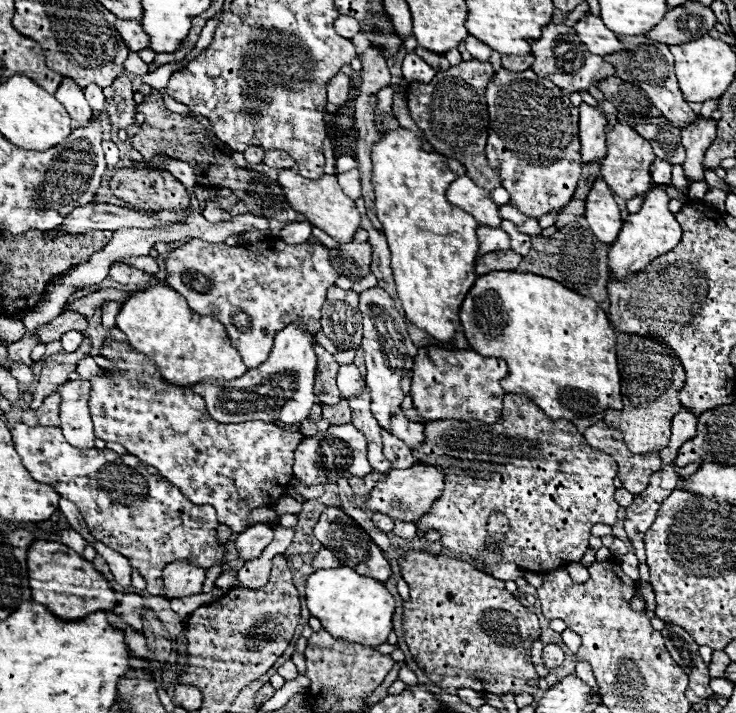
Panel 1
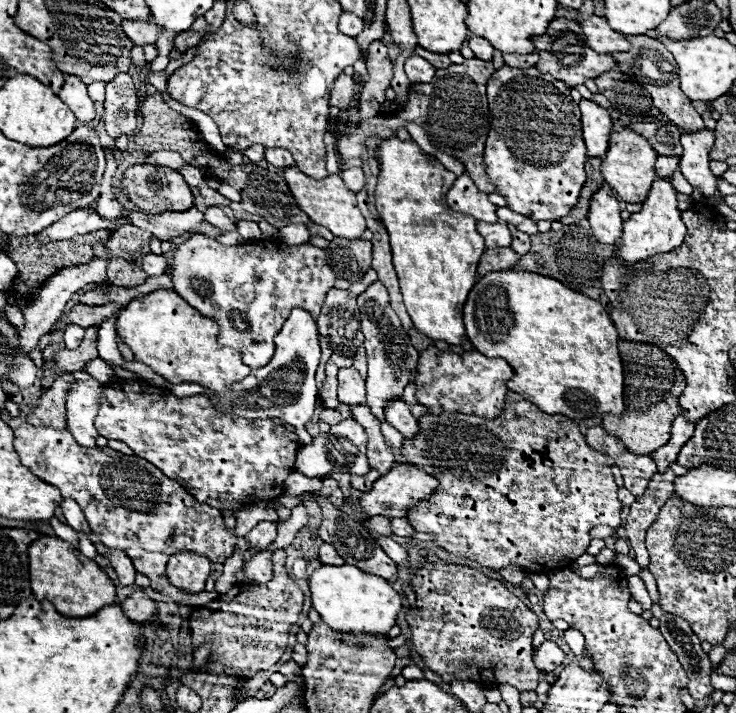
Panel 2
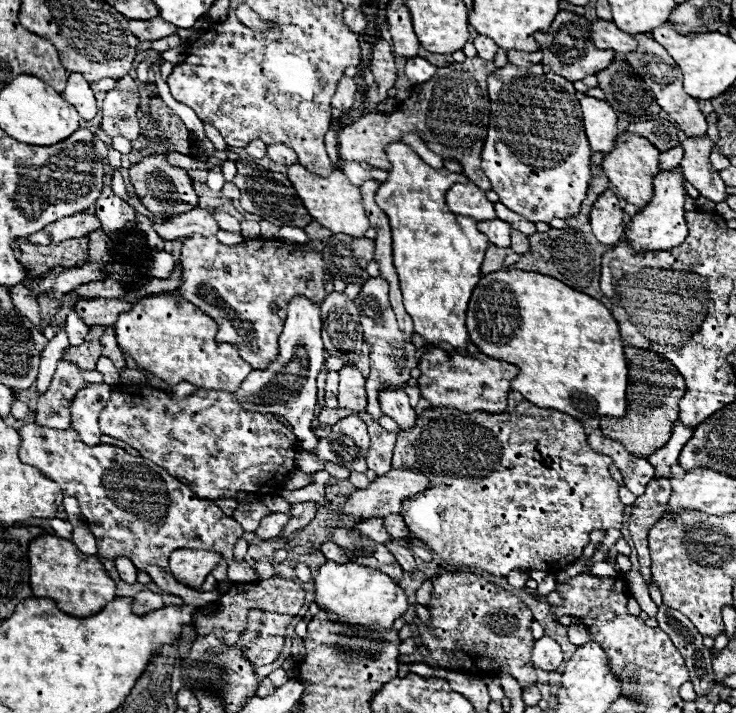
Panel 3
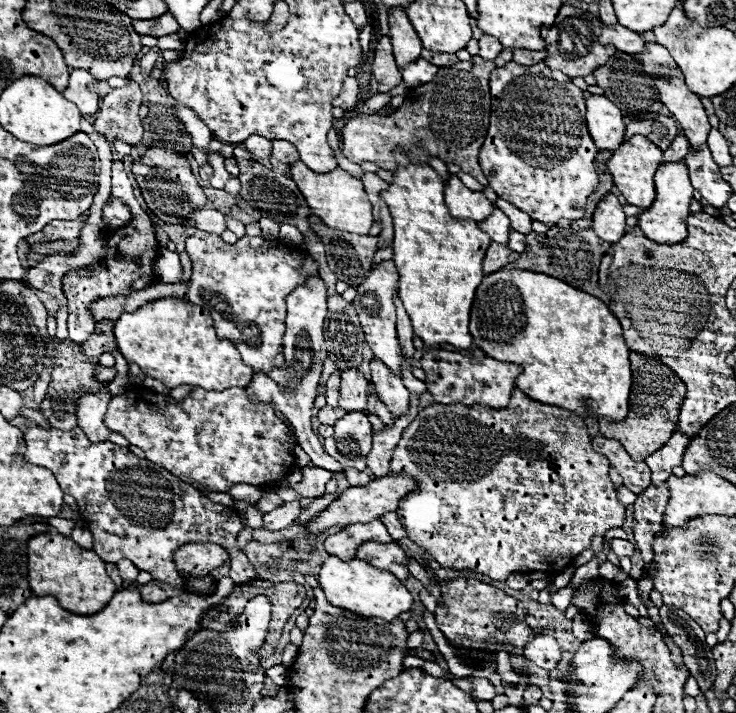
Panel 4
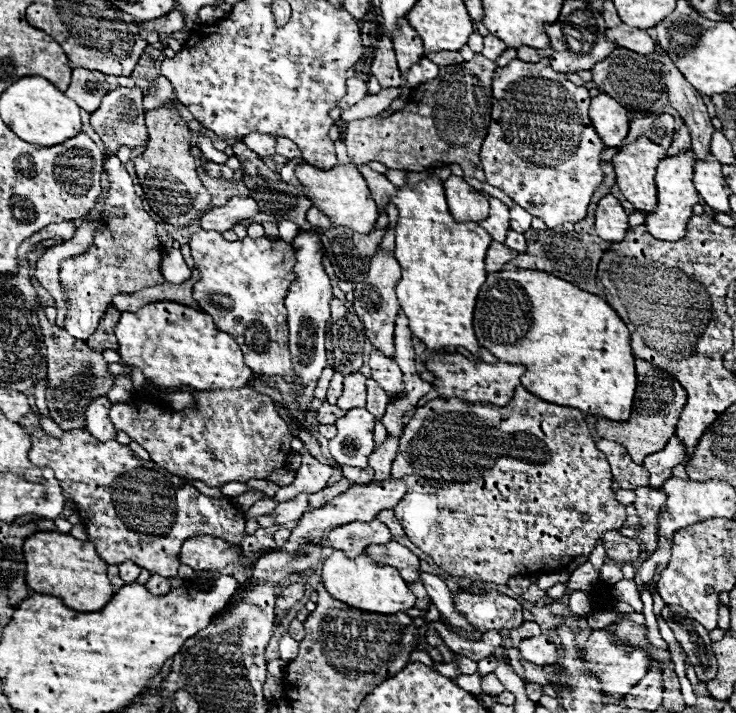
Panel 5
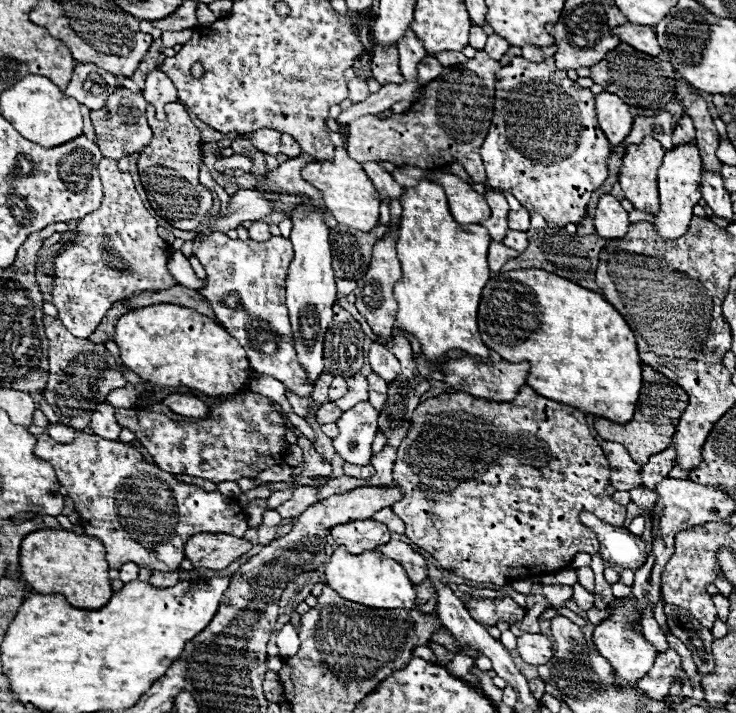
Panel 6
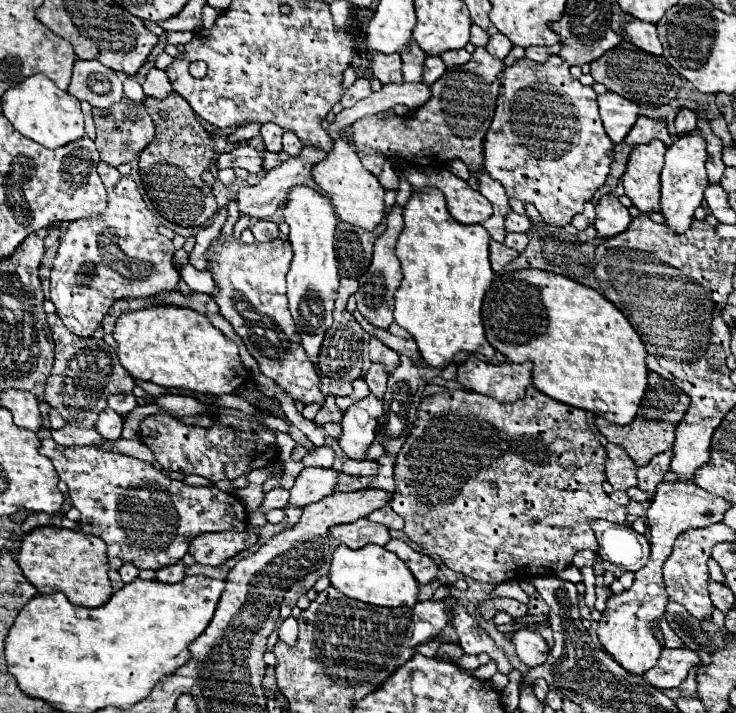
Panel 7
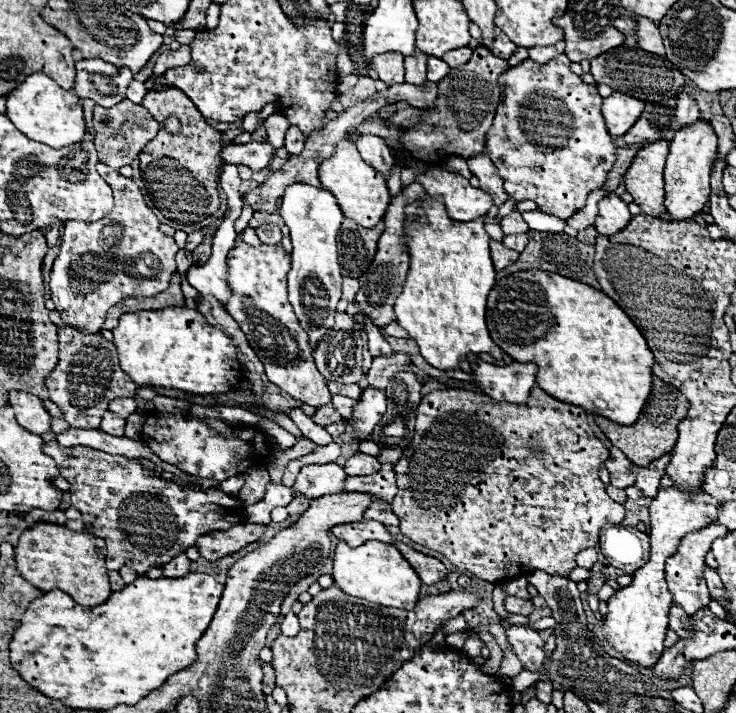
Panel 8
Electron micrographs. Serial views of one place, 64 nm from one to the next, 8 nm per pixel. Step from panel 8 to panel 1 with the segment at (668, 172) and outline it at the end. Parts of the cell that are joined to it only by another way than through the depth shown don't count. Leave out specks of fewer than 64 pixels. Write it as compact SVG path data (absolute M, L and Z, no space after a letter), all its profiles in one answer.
M654 184L654 188L644 198L642 210L636 214L630 214L628 220L624 220L624 226L618 234L618 240L612 244L612 248L608 252L608 268L618 280L640 272L654 258L676 248L676 244L680 244L682 228L676 222L676 216L668 210L670 196L666 194L664 188L666 188L664 184Z

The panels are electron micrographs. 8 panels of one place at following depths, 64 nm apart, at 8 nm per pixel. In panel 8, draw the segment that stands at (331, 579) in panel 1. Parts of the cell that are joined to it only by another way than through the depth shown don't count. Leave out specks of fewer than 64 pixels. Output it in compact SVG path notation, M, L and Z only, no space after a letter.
M380 540L364 542L358 548L350 548L346 542L340 542L334 550L334 568L332 568L334 584L350 596L370 600L388 608L404 608L412 610L418 602L420 594L420 576L412 566L404 560L394 544L386 544Z

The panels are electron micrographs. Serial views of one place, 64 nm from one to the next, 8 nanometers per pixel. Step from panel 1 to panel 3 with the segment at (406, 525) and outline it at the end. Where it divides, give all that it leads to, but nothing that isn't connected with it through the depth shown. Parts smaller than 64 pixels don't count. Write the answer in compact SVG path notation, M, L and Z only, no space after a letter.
M390 514L390 516L386 516L384 518L384 526L386 526L386 530L390 532L390 536L396 540L396 538L406 538L410 532L408 532L408 528L406 528L406 524L404 524L404 520L400 518L400 514Z

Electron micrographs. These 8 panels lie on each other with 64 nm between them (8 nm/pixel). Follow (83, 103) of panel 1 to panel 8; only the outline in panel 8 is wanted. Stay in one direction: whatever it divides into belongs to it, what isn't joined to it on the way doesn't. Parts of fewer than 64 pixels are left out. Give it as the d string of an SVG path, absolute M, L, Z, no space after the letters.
M84 58L76 62L74 94L78 98L92 98L98 106L114 106L126 98L126 88L134 80L128 68L112 66L102 58Z

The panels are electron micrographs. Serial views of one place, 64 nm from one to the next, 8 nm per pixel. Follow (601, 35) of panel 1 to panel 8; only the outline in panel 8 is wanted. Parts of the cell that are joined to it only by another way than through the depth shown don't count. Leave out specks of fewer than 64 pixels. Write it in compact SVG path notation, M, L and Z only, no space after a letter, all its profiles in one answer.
M638 18L638 46L642 50L648 50L652 54L660 54L664 56L664 44L662 44L662 36L660 36L660 30L658 26L648 20L648 18Z

